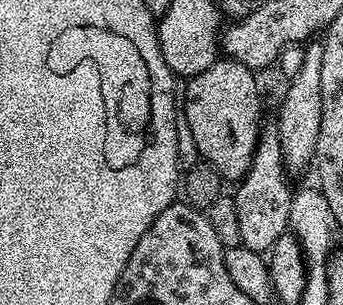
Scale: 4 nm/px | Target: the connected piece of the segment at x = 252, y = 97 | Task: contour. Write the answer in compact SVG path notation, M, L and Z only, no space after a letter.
M220 57L205 73L186 80L187 92L181 95L181 113L188 119L198 154L215 166L224 181L242 179L255 156L261 130L259 118L263 115L259 83L255 79L256 72L236 59Z

